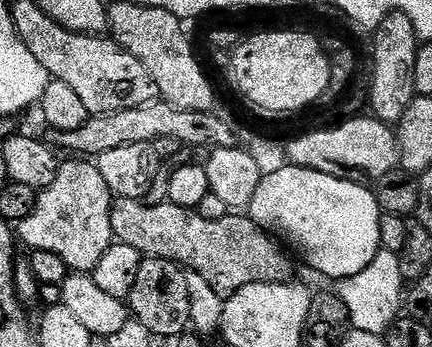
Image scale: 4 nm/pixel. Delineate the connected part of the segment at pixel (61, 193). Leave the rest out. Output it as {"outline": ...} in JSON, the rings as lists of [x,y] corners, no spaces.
{"outline":[[[91,160],[64,161],[57,172],[57,180],[49,188],[45,188],[35,199],[35,210],[17,226],[17,238],[28,246],[28,251],[44,250],[57,252],[61,260],[65,260],[68,271],[94,271],[97,260],[105,256],[107,249],[113,245],[111,233],[111,203],[113,195],[109,184],[105,184],[105,176],[101,176],[98,165]]]}

